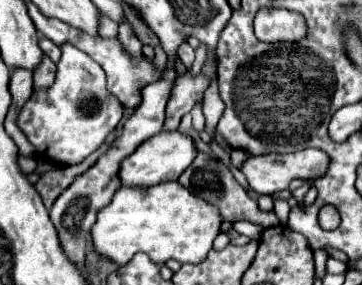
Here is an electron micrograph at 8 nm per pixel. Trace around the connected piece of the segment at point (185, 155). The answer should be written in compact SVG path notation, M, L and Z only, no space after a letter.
M160 131L156 137L144 141L132 155L122 161L120 179L128 187L150 187L164 181L178 181L178 177L192 165L196 157L196 145L188 133Z

